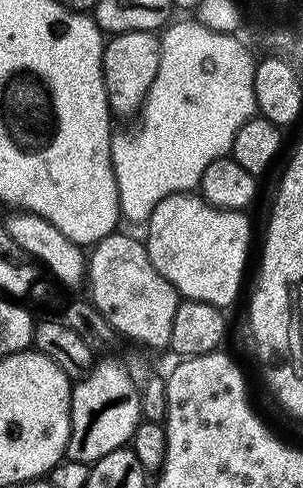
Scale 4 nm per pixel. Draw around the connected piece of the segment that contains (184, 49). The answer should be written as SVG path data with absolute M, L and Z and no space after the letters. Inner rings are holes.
M174 20L161 31L160 37L162 40L160 68L156 72L156 80L152 80L152 88L148 92L145 102L142 103L140 117L137 119L137 121L139 120L138 127L135 128L134 135L131 138L126 134L115 133L110 143L110 159L114 165L114 175L118 185L118 208L121 217L125 221L127 218L128 221L139 222L139 224L145 223L149 219L150 214L156 208L156 204L160 204L160 200L164 200L173 194L185 194L193 191L202 181L204 168L208 168L208 164L212 164L212 160L229 155L232 148L232 140L236 140L236 132L249 118L255 117L258 109L256 92L254 91L256 58L250 50L251 55L237 42L239 39L235 35L212 32L208 27L201 26L197 20L190 20L190 22L177 22L177 20Z

